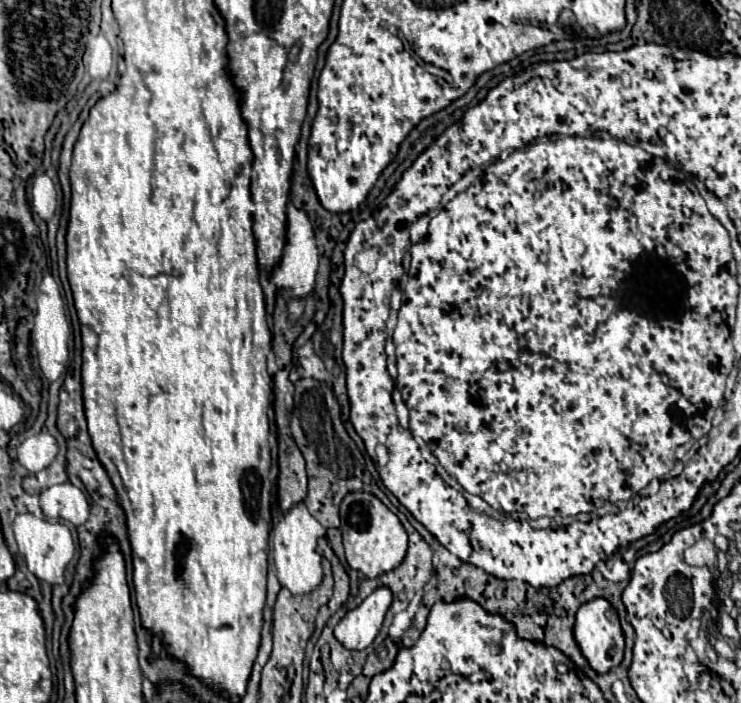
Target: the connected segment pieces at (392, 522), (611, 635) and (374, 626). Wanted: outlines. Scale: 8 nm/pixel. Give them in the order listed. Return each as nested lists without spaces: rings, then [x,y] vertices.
[[[351,492],[341,502],[341,534],[347,564],[361,572],[365,578],[375,580],[377,576],[391,572],[405,560],[407,552],[407,532],[401,526],[399,518],[373,494],[367,492]]]
[[[595,598],[587,604],[583,604],[577,612],[577,620],[575,620],[575,628],[573,628],[575,640],[579,644],[581,654],[587,658],[589,666],[597,672],[597,674],[607,674],[611,668],[619,666],[623,660],[623,632],[619,626],[619,618],[617,612],[611,608],[611,604],[603,598]]]
[[[387,588],[375,590],[335,626],[335,638],[347,650],[365,650],[377,638],[389,606],[391,592]]]

